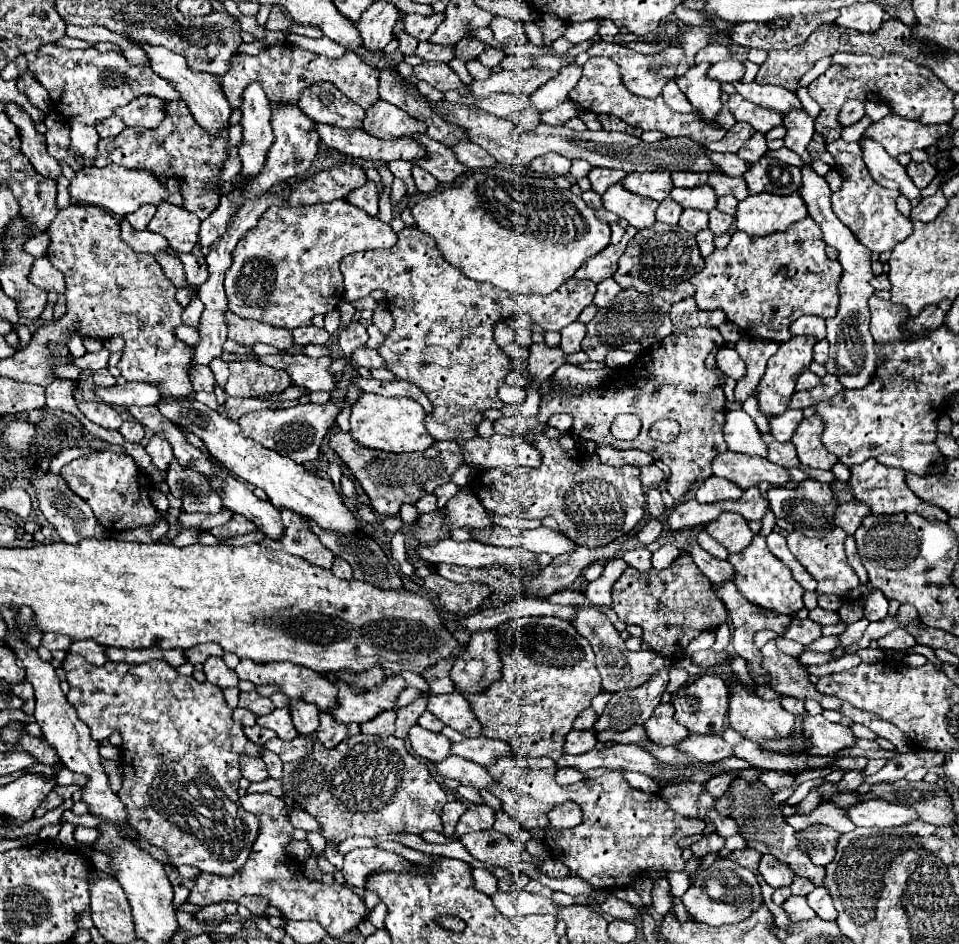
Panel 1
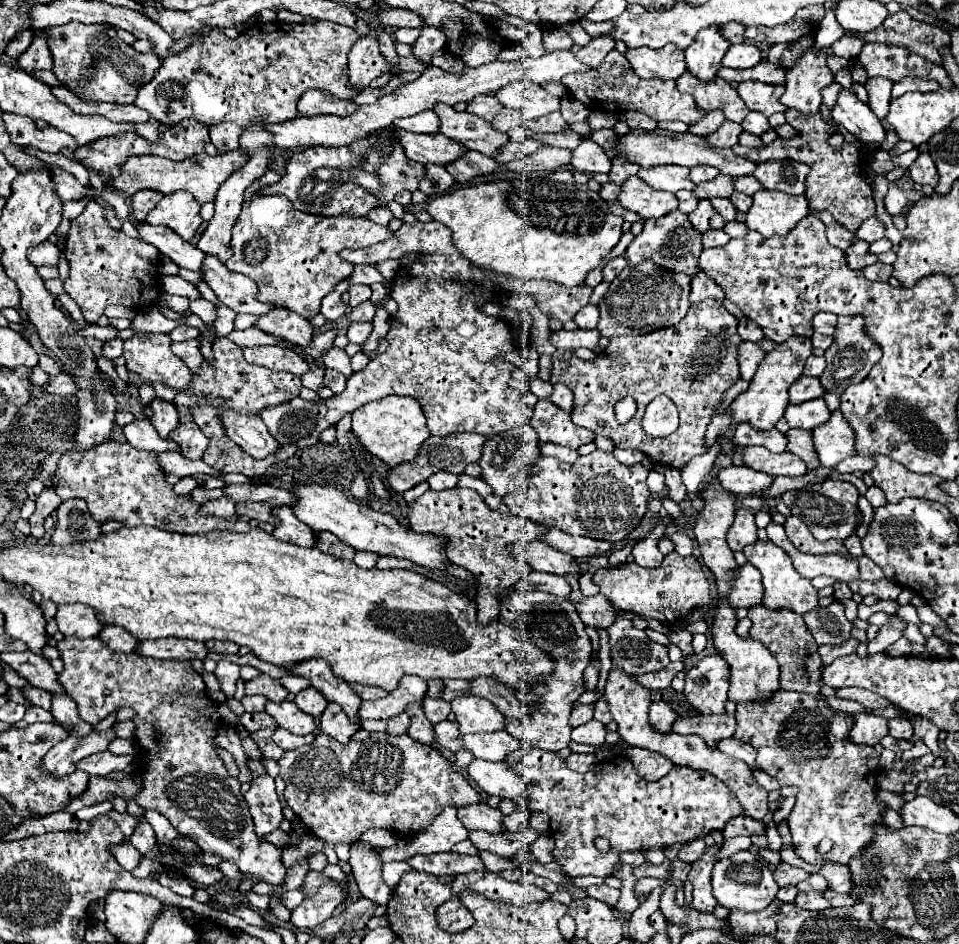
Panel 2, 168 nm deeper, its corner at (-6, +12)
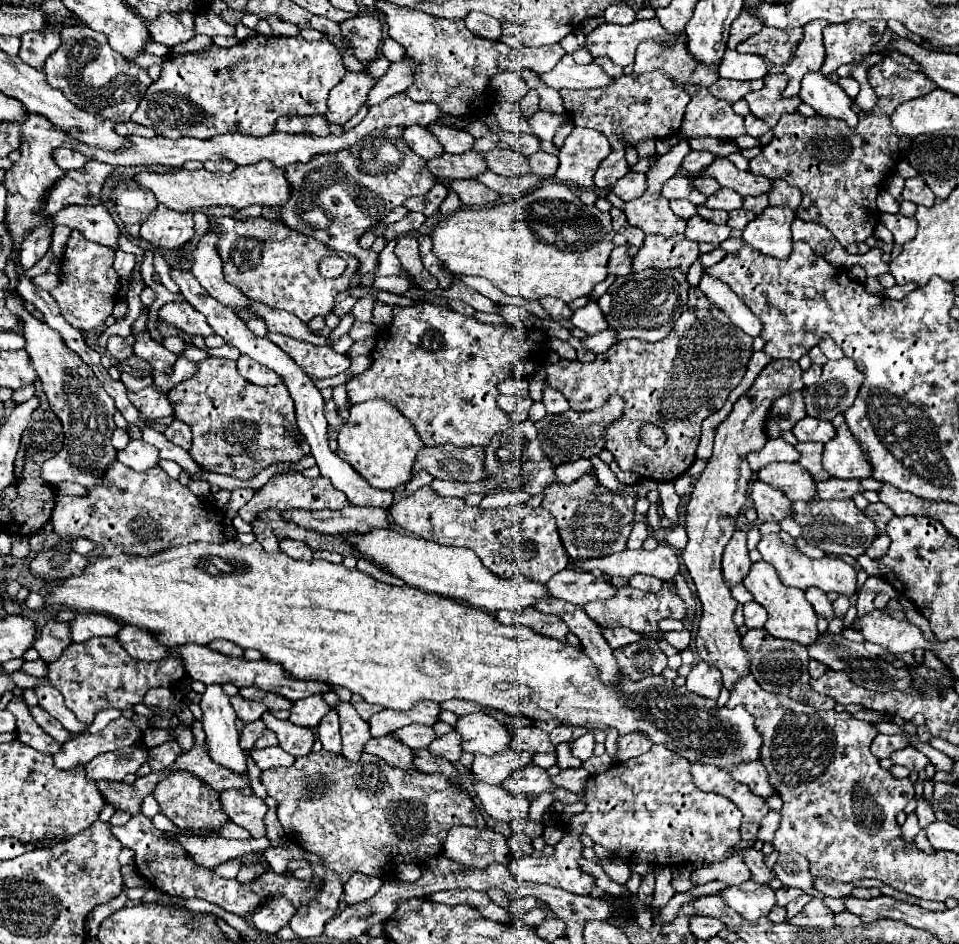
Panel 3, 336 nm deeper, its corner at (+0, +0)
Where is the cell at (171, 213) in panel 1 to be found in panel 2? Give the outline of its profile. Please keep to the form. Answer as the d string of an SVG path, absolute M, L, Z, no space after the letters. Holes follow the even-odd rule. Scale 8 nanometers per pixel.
M175 191L171 195L165 195L157 203L157 207L149 211L145 221L151 225L165 225L181 239L191 241L203 221L199 209L201 205L195 203L195 199L187 195L187 191Z

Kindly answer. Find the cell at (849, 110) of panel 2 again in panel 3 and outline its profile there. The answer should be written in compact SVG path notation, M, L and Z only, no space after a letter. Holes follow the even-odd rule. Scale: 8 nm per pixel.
M807 73L801 81L801 101L815 109L817 115L827 119L841 119L849 127L857 127L857 113L853 111L853 99L847 93L827 81L821 73Z

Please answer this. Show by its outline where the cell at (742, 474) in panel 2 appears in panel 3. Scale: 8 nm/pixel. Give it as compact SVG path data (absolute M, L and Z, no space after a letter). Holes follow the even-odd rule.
M763 481L751 483L749 497L757 509L759 523L781 521L785 517L791 517L791 501L779 489L773 489Z

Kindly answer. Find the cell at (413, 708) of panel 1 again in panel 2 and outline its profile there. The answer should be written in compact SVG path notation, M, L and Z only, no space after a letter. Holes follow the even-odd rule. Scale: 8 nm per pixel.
M417 703L411 705L411 707L407 709L407 713L409 713L409 717L411 717L411 727L409 727L407 735L409 735L413 741L421 743L421 745L429 745L429 747L437 745L435 733L433 733L433 725L425 719L421 705L417 705Z

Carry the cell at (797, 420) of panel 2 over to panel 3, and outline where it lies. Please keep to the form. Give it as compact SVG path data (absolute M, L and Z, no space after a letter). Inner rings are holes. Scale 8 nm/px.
M805 417L805 419L797 421L797 427L793 427L793 435L799 441L821 441L821 443L827 443L827 441L831 441L835 437L835 427L829 421Z

